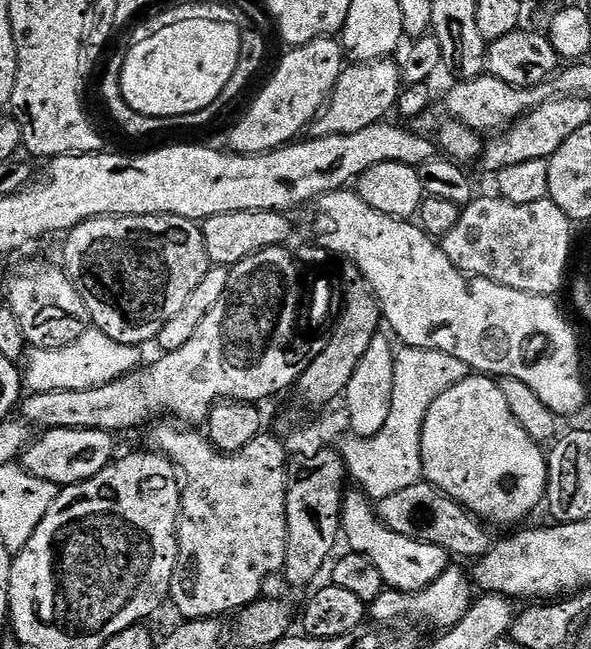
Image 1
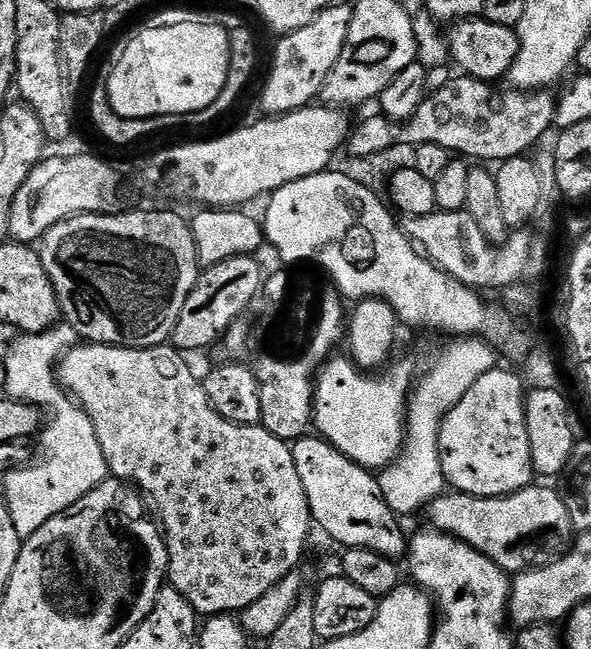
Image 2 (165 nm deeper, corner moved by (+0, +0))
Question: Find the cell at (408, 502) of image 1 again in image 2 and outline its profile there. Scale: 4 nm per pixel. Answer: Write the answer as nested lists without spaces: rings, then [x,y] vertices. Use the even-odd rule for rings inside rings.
[[[529,486],[512,496],[468,496],[457,491],[437,496],[426,509],[429,525],[486,554],[503,572],[541,568],[569,551],[574,529],[559,491],[536,487]]]

